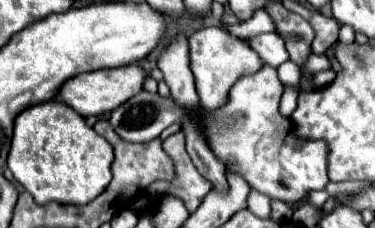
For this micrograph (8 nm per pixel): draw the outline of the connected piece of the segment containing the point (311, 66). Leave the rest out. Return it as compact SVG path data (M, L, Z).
M310 53L307 62L301 66L301 71L302 73L316 73L330 67L330 61L326 55L318 56Z

